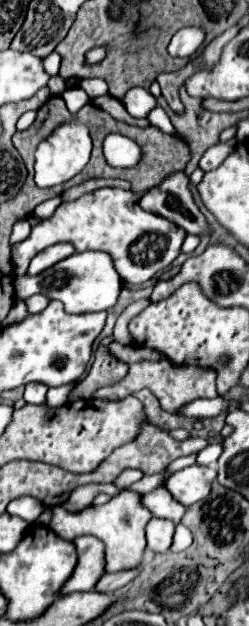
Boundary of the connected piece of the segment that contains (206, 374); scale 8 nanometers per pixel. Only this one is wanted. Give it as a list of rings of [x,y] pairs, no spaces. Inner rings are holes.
[[[161,358],[157,362],[151,360],[143,360],[143,362],[135,362],[129,366],[129,372],[123,380],[119,380],[113,386],[105,386],[99,388],[97,392],[93,392],[93,398],[101,398],[101,400],[121,400],[133,392],[139,392],[141,388],[149,388],[157,400],[161,402],[161,408],[169,414],[177,414],[185,404],[197,400],[197,398],[217,398],[217,390],[215,390],[215,372],[209,368],[199,368],[199,366],[177,366],[173,362],[169,362],[167,358]]]

